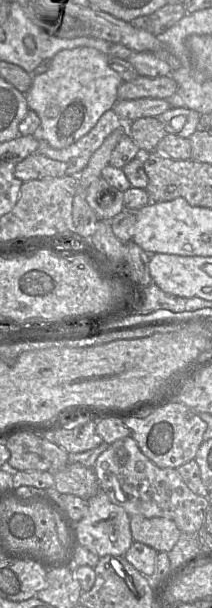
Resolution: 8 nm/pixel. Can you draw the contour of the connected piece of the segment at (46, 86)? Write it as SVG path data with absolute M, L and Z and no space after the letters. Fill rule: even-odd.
M77 47L58 54L52 60L52 67L44 75L33 75L33 84L26 93L30 110L36 112L41 126L34 133L38 140L43 139L55 149L66 148L85 136L108 110L113 109L118 101L118 89L124 81L110 68L109 56L92 47Z

